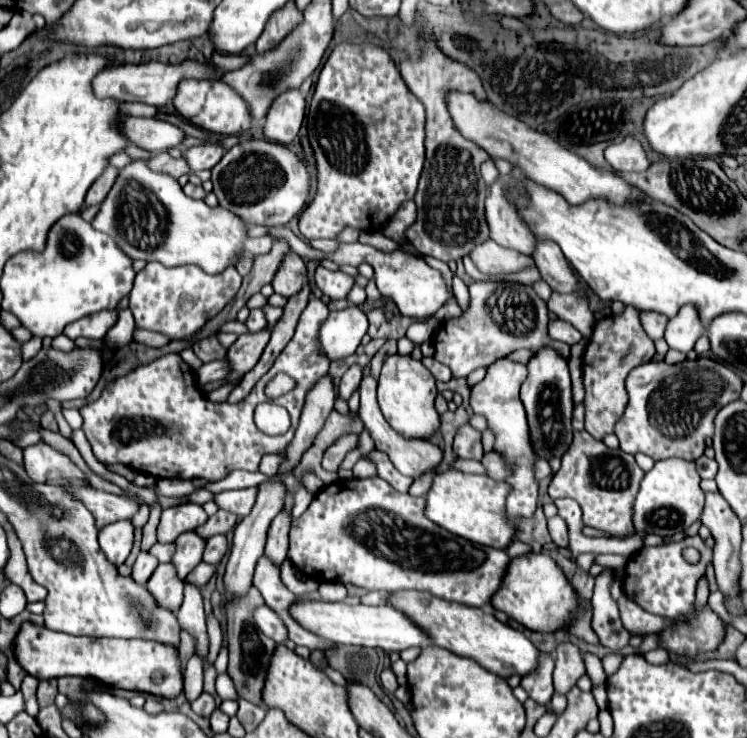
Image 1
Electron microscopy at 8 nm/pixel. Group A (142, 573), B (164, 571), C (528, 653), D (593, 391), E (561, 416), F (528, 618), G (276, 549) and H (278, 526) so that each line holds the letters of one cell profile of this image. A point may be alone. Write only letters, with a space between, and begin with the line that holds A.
A
B
C
D
E
F
G H

